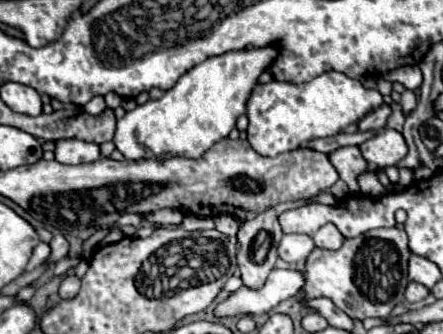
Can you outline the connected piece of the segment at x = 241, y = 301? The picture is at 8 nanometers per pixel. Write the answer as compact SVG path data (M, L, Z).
M271 270L265 286L257 292L241 286L225 302L215 308L217 316L235 314L265 314L279 302L295 296L305 286L305 272L299 270Z

